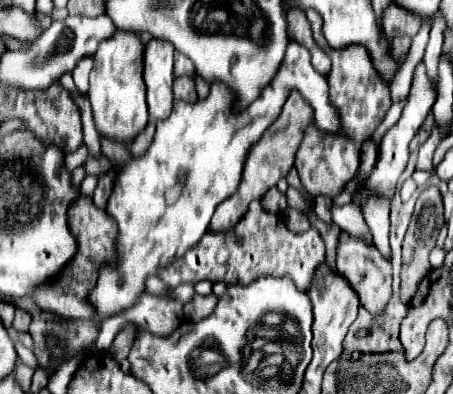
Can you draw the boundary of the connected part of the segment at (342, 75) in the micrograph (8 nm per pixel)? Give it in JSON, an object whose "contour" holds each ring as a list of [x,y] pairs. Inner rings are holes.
{"contour":[[[348,45],[344,49],[338,49],[338,57],[332,61],[334,63],[326,75],[326,81],[330,87],[330,103],[340,117],[340,133],[320,131],[316,127],[316,121],[312,121],[304,131],[302,145],[296,153],[296,167],[300,171],[302,183],[314,197],[318,193],[336,197],[342,191],[342,185],[356,175],[362,143],[374,133],[390,109],[388,83],[376,71],[368,49],[362,45]]]}

